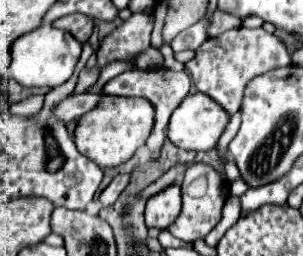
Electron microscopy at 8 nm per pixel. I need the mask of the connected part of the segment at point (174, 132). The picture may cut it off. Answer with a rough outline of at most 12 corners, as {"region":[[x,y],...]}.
{"region":[[188,95],[172,113],[168,139],[214,149],[228,113],[208,95]]}

